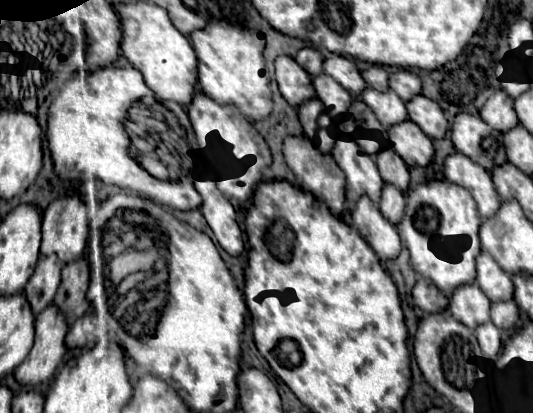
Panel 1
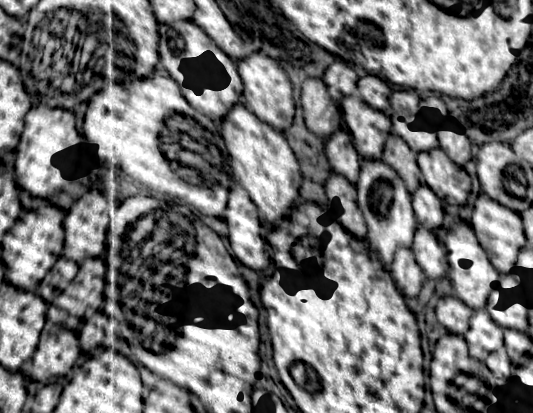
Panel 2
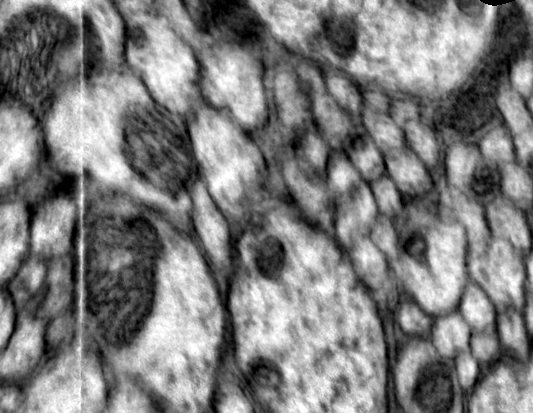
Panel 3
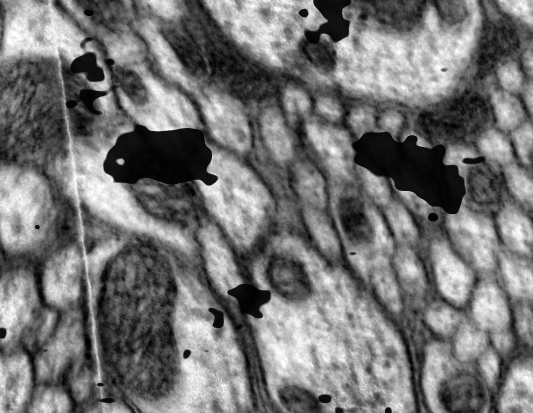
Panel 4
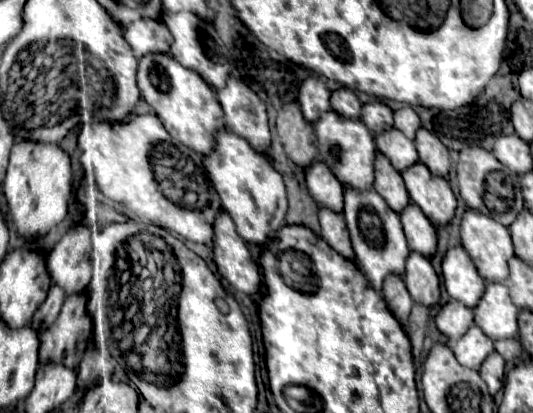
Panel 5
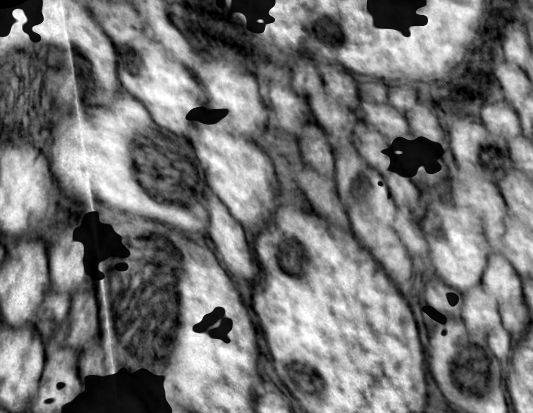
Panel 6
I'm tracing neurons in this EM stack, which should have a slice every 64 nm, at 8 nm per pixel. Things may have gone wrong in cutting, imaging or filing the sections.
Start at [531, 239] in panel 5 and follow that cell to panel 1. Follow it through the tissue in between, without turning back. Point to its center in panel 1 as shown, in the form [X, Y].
[512, 184]

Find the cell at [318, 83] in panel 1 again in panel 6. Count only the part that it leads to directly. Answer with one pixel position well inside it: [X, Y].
[339, 120]

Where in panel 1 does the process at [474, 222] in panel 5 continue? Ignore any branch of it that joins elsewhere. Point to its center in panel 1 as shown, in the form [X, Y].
[458, 169]

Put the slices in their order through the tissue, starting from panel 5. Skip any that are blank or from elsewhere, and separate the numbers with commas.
5, 4, 2, 6, 3, 1

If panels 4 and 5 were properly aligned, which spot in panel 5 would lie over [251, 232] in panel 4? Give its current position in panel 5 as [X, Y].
[262, 218]

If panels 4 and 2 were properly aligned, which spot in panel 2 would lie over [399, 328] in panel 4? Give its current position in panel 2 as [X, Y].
[415, 324]

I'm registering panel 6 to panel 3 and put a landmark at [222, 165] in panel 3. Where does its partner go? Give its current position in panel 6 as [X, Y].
[228, 169]

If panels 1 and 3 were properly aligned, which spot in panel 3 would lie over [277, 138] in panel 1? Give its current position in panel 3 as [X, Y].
[271, 146]

